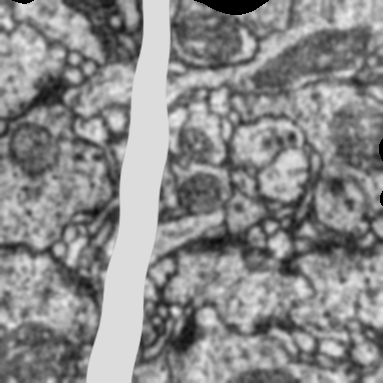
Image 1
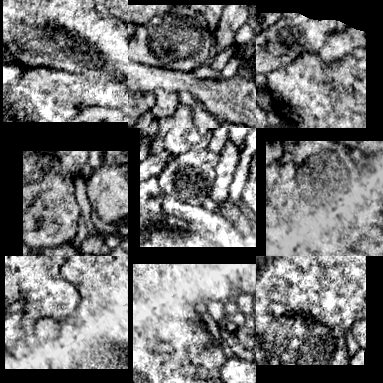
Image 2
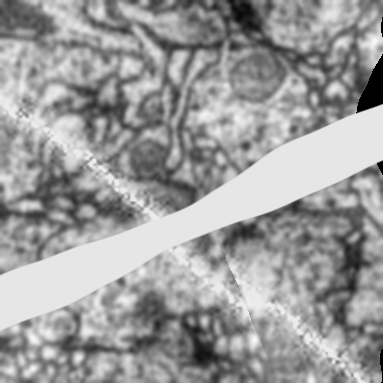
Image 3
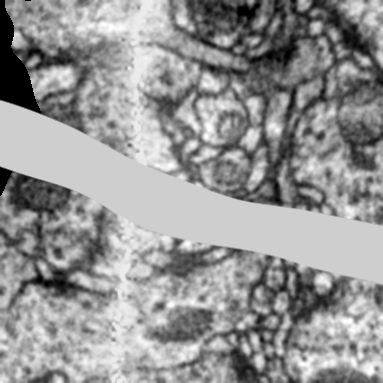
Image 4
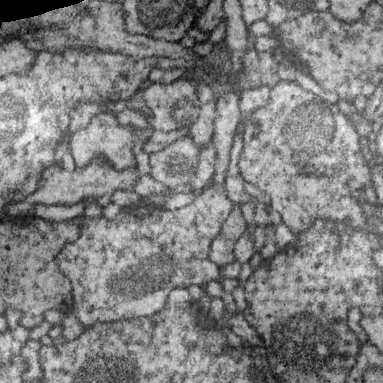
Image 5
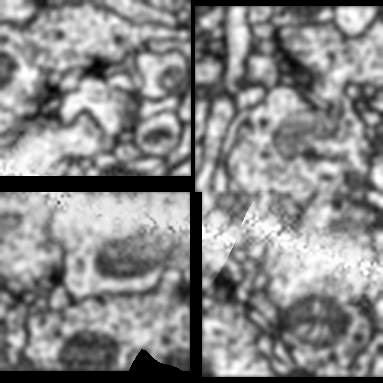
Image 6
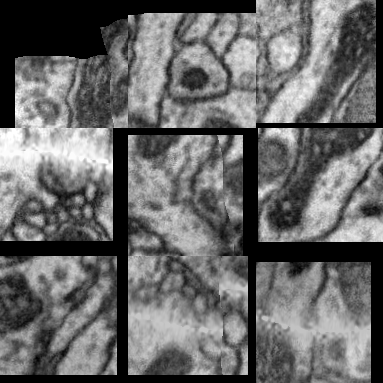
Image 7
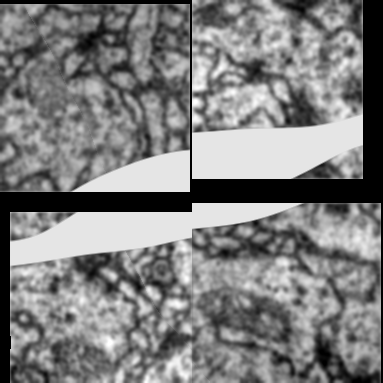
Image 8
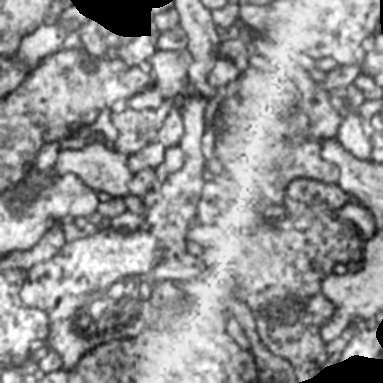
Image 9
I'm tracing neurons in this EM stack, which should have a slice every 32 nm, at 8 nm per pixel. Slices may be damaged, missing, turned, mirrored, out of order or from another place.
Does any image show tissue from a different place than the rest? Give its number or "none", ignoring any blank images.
7

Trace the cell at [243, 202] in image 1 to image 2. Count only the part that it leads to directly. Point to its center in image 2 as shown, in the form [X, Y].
[145, 199]

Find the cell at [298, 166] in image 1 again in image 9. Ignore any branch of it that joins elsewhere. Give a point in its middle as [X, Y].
[103, 171]

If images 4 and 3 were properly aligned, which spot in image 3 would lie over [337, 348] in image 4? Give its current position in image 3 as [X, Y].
[262, 278]

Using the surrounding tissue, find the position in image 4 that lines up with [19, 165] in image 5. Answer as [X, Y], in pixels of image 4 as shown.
[61, 231]

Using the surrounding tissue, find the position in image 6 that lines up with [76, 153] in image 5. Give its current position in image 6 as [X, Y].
[61, 113]

